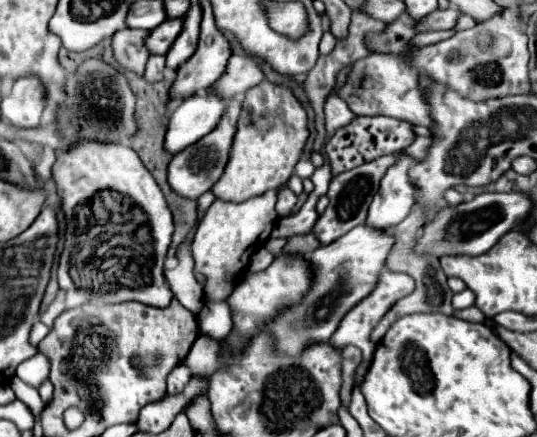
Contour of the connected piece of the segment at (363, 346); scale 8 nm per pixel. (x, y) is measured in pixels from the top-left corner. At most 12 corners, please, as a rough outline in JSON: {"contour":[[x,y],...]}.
{"contour":[[384,270],[374,294],[356,304],[330,338],[372,360],[370,332],[414,290],[414,278]]}

